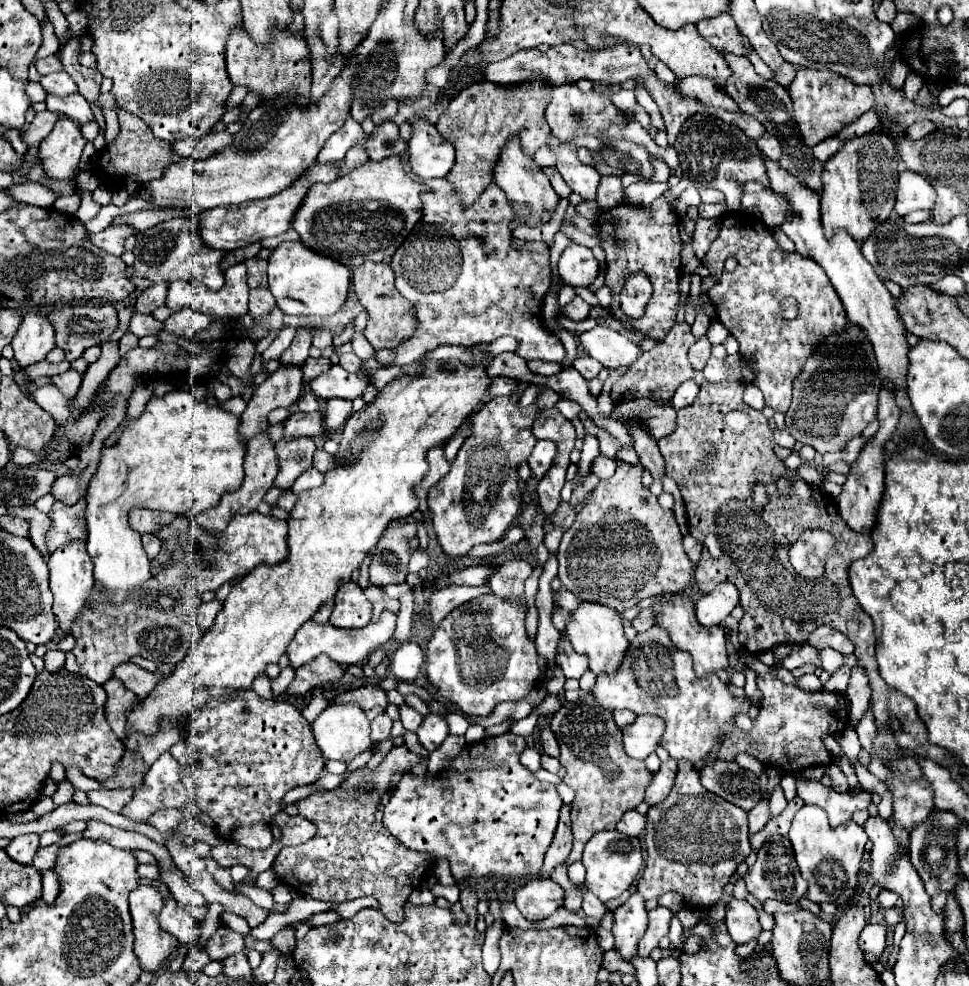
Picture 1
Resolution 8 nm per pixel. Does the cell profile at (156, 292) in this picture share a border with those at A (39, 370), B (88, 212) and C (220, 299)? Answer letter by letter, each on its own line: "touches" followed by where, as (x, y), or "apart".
A: apart
B: apart
C: touches (165, 295)

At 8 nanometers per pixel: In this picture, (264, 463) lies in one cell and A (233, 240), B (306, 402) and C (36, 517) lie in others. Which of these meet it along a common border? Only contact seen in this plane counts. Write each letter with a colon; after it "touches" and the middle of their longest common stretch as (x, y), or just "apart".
A: apart
B: apart
C: apart

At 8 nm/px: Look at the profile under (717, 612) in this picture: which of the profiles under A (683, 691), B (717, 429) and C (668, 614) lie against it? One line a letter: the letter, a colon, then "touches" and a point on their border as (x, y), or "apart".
A: apart
B: touches (724, 582)
C: touches (700, 623)

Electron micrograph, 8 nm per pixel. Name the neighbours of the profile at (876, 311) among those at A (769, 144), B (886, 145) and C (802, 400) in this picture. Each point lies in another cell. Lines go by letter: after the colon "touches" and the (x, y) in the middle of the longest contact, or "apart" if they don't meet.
A: touches (768, 158)
B: touches (837, 229)
C: touches (872, 348)

